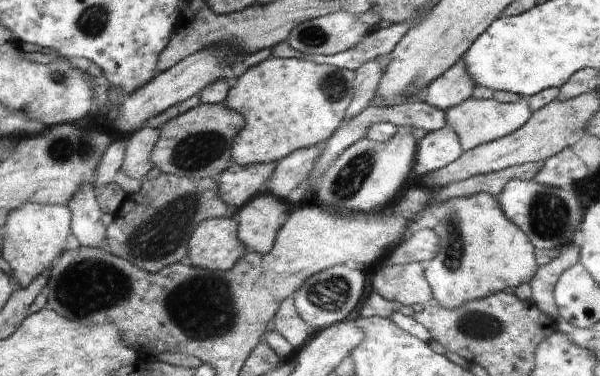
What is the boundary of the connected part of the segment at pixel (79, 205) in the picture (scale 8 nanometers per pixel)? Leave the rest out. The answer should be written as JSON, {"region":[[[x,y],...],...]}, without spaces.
{"region":[[[83,184],[67,205],[73,215],[77,241],[90,248],[101,248],[106,243],[106,227],[100,222],[104,213],[96,204],[97,193],[93,185]]]}

